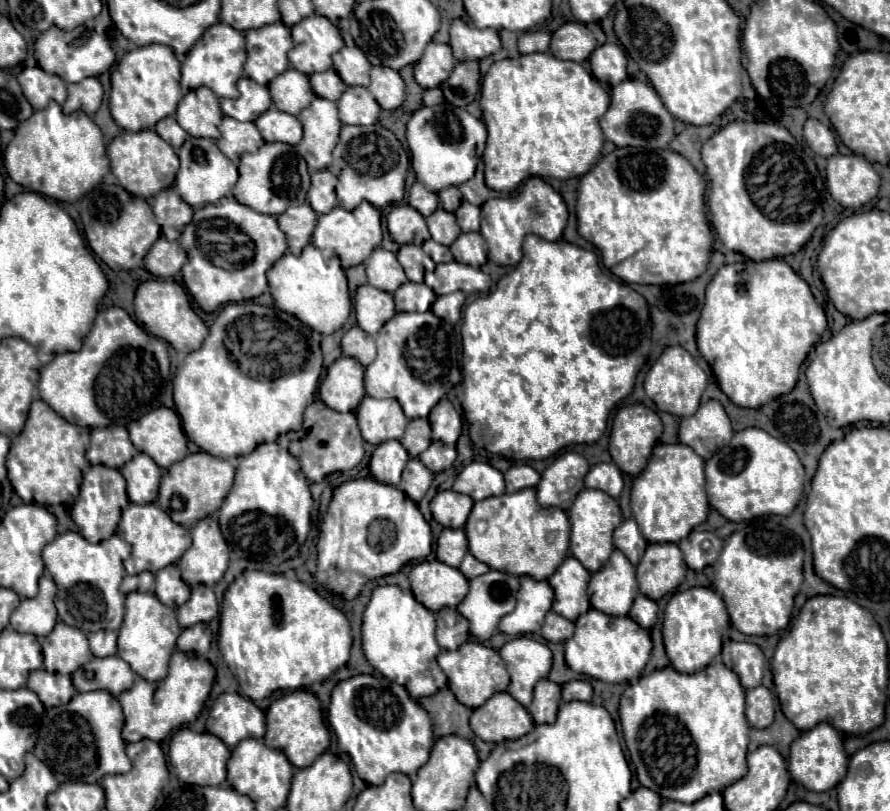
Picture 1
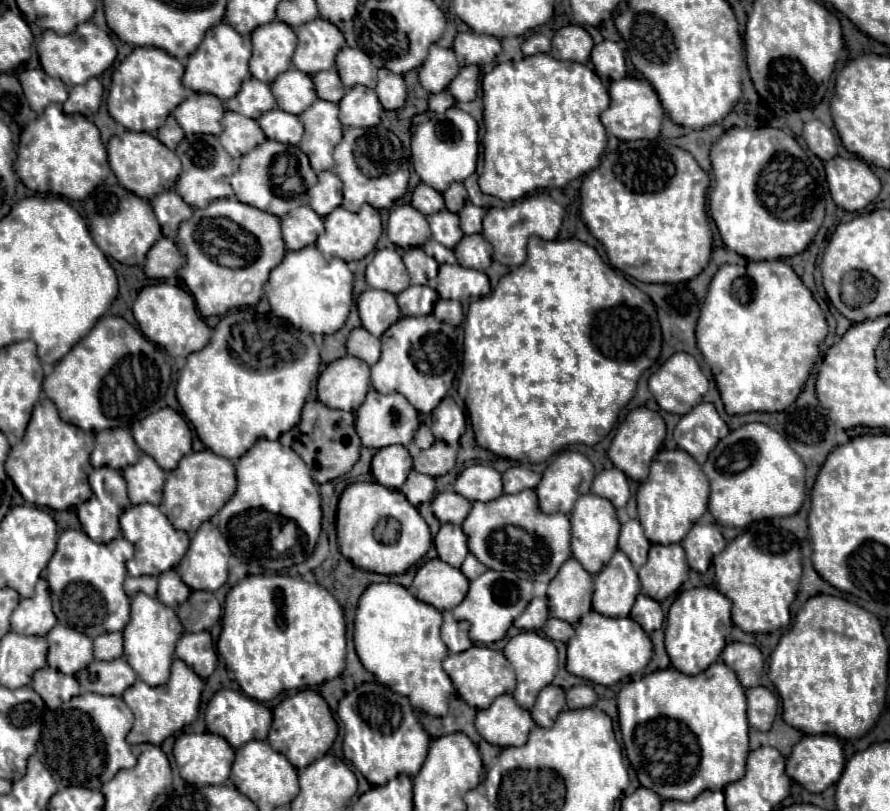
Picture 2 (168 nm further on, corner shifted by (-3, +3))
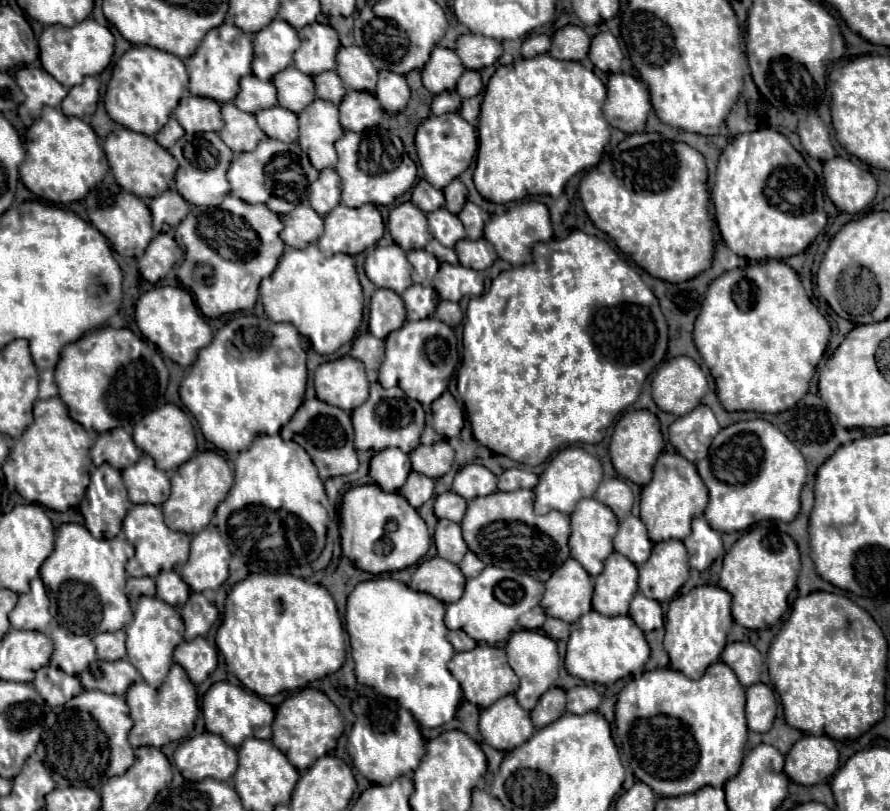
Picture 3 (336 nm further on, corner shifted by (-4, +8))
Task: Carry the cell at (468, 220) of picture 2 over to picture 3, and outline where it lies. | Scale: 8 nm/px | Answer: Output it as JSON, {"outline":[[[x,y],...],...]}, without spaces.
{"outline":[[[467,202],[457,216],[459,216],[459,220],[463,222],[463,226],[465,226],[465,230],[467,230],[467,236],[469,236],[471,240],[477,240],[477,238],[483,236],[483,224],[486,224],[488,221],[489,215],[481,210],[477,204]]]}

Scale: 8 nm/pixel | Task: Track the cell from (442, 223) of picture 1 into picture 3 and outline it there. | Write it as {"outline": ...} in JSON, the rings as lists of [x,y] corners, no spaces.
{"outline":[[[447,208],[429,212],[427,218],[429,218],[429,228],[431,228],[433,238],[439,240],[443,246],[453,248],[457,240],[467,238],[467,232],[465,232],[461,220],[455,214],[451,214]]]}

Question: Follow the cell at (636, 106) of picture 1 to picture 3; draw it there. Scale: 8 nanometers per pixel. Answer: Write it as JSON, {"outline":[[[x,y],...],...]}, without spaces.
{"outline":[[[623,72],[609,76],[603,114],[613,128],[623,130],[625,134],[643,132],[649,112],[651,98],[643,80]]]}

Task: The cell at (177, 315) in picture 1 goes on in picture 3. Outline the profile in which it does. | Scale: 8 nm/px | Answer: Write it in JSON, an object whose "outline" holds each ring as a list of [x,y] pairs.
{"outline":[[[155,286],[149,292],[141,294],[135,304],[135,320],[141,334],[153,342],[163,356],[171,358],[179,366],[189,368],[197,358],[197,352],[211,342],[211,328],[199,314],[191,294],[179,286]]]}

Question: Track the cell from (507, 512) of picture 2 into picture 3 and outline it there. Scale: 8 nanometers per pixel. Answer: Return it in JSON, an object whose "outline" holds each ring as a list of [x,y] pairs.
{"outline":[[[533,490],[495,492],[467,504],[461,528],[465,542],[485,564],[509,568],[547,582],[549,576],[569,558],[569,516],[549,512],[537,516],[533,510]]]}

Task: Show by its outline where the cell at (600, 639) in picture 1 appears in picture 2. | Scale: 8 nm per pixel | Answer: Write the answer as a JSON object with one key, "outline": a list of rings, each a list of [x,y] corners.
{"outline":[[[596,611],[584,615],[576,625],[576,635],[568,641],[568,673],[600,685],[614,685],[620,679],[642,671],[652,657],[652,641],[630,617],[604,617]]]}

